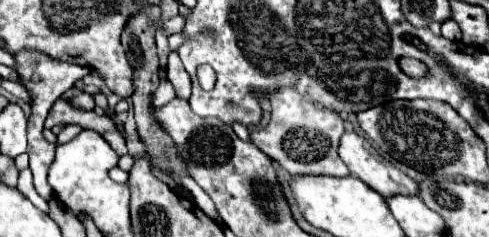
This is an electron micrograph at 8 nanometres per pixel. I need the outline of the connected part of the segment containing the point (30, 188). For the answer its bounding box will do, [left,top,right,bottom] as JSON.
[16,167,48,212]

